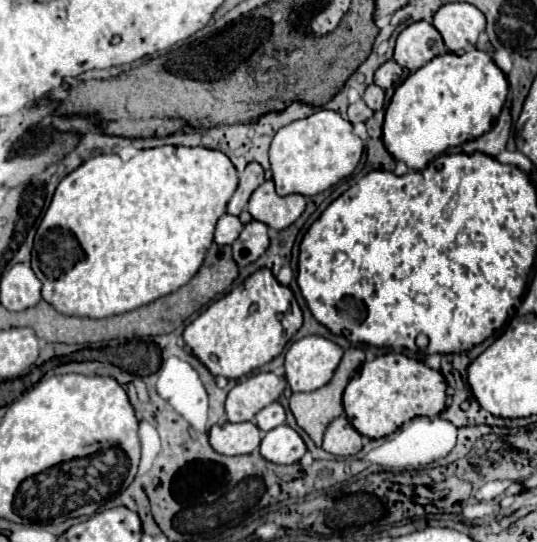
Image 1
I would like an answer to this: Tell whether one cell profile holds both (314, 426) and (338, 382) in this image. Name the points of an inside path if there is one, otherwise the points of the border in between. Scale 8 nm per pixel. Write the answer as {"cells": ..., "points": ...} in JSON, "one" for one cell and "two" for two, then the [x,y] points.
{"cells":"one","points":[[324,404]]}

